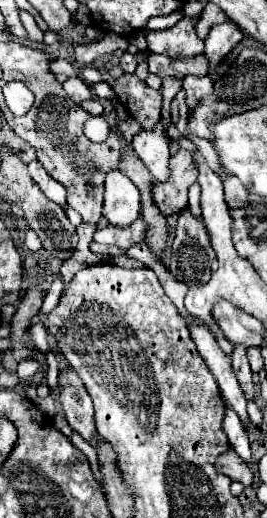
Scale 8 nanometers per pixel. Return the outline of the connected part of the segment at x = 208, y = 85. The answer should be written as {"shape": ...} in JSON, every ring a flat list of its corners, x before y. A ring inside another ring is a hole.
{"shape":[[189,74,189,78,183,80,183,90,187,94,187,104,193,110,197,106,197,100,203,98,205,94,213,92,213,80,209,76,201,76,201,78,193,78]]}

